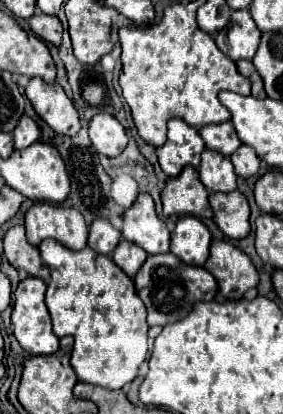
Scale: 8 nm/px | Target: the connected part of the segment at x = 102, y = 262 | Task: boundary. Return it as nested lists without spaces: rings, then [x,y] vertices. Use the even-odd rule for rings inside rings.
[[[44,240],[38,250],[52,274],[46,290],[46,306],[52,316],[54,334],[58,338],[66,334],[74,338],[70,362],[78,380],[120,390],[136,378],[138,366],[148,354],[146,306],[136,294],[132,278],[126,276],[110,256],[102,256],[88,246],[72,252],[56,244],[56,240]]]

